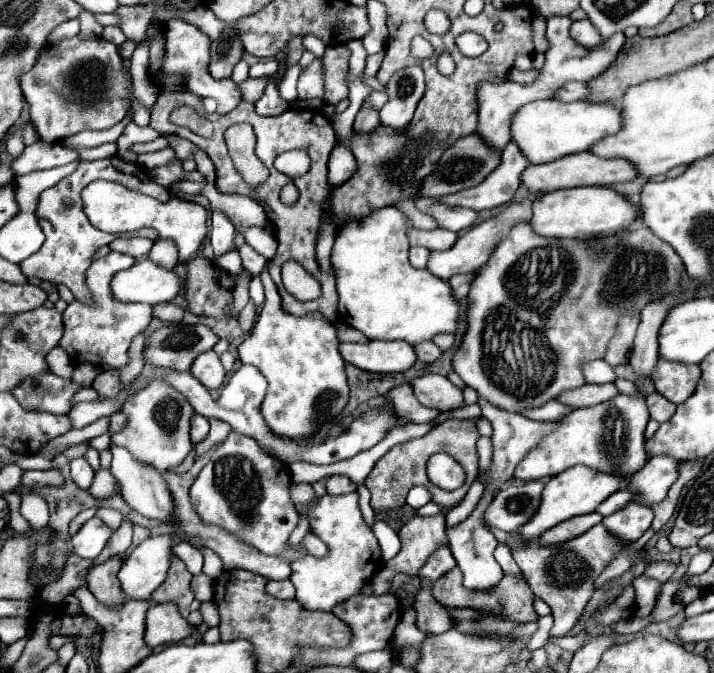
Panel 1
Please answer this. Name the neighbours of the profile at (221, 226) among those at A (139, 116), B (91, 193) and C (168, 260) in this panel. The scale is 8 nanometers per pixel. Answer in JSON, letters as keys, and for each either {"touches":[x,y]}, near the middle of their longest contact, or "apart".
{"A":"apart","B":{"touches":[208,224]},"C":"apart"}

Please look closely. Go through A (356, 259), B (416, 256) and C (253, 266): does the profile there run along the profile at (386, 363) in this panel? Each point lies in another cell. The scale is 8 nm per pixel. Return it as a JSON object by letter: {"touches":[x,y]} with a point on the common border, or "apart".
{"A":{"touches":[392,340]},"B":"apart","C":"apart"}

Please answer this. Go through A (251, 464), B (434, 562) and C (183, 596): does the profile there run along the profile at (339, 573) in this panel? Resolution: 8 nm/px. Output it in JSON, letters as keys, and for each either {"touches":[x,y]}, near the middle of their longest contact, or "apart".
{"A":{"touches":[298,557]},"B":"apart","C":"apart"}

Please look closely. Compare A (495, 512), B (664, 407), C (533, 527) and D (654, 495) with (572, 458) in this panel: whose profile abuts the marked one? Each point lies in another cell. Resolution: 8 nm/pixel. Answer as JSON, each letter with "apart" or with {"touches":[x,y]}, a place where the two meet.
{"A":{"touches":[534,480]},"B":{"touches":[647,407]},"C":{"touches":[591,468]},"D":{"touches":[638,470]}}

